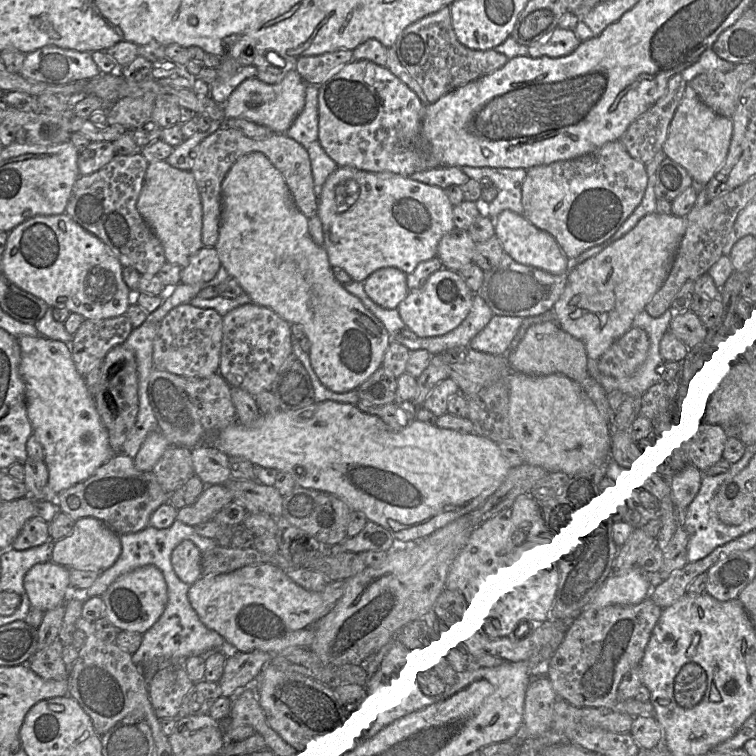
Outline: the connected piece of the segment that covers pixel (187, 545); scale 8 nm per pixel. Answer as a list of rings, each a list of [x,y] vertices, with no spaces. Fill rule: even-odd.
[[[183,540],[171,554],[171,564],[180,580],[188,585],[196,582],[202,575],[202,553],[190,540]]]

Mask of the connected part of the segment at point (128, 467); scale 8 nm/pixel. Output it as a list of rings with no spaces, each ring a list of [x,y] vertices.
[[[117,453],[89,478],[61,491],[55,500],[60,510],[74,521],[94,517],[122,535],[138,532],[149,526],[151,514],[159,506],[169,502],[169,497],[170,494],[161,488],[152,471],[138,470],[134,458]]]

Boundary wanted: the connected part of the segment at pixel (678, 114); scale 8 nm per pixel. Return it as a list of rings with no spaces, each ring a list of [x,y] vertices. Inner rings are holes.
[[[687,84],[669,125],[662,151],[667,158],[681,165],[694,181],[706,186],[726,161],[733,131],[733,119],[711,110],[699,99],[690,84]]]

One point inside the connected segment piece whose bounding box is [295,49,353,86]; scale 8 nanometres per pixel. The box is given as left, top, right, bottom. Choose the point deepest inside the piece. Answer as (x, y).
(316, 69)

